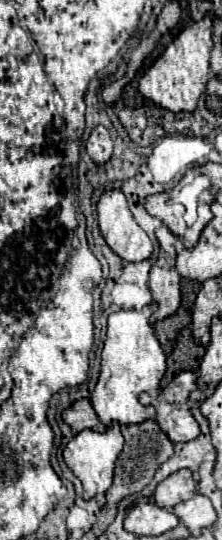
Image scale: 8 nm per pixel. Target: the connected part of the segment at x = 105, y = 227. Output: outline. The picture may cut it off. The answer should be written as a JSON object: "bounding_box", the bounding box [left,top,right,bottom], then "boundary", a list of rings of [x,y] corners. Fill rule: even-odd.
{"bounding_box":[98,190,152,262],"boundary":[[[108,190],[98,198],[98,224],[100,224],[100,232],[106,240],[106,244],[126,262],[140,262],[146,260],[152,254],[152,242],[148,238],[148,234],[134,222],[128,206],[126,206],[126,196],[120,190]]]}

